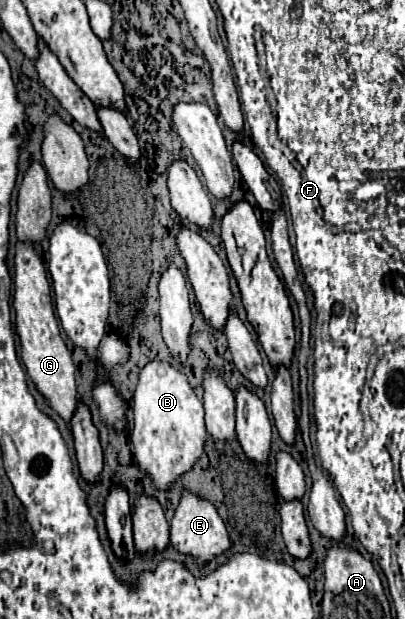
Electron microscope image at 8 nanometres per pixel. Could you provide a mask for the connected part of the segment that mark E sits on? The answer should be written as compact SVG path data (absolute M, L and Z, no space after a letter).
M182 490L182 498L180 498L180 504L172 516L172 522L170 522L170 542L180 550L180 552L186 552L186 554L192 554L196 556L196 560L200 564L212 560L214 556L218 556L220 552L228 550L230 548L230 538L228 538L228 532L226 532L226 526L216 510L216 506L198 496L198 494L192 494L190 490Z

